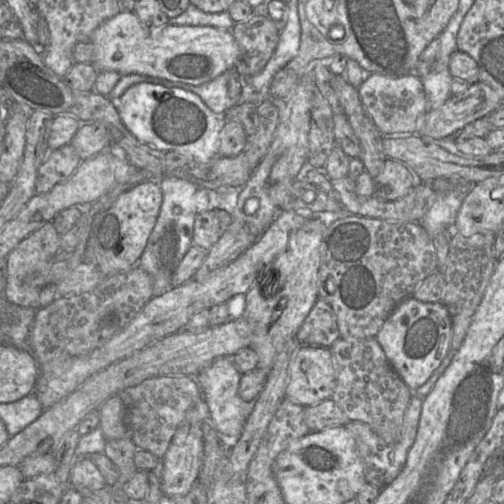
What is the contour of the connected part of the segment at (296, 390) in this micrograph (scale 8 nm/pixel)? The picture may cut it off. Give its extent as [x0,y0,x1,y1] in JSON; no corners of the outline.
[285,346,336,406]

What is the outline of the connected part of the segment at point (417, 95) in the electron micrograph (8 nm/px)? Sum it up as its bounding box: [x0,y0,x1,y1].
[357,74,428,136]

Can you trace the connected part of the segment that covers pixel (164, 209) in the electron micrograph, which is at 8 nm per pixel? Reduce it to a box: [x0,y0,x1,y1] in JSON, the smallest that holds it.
[137,175,200,296]

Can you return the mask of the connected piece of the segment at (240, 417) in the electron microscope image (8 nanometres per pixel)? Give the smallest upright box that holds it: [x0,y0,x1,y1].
[195,357,255,446]

